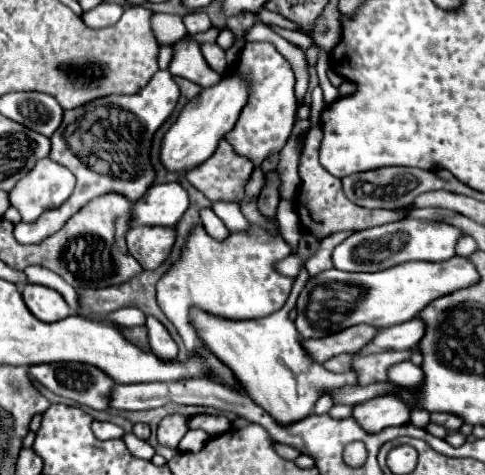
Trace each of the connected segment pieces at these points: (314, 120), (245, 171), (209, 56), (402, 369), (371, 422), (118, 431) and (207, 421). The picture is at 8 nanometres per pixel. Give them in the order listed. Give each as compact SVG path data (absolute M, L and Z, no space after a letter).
M318 85L314 88L311 94L311 113L309 116L311 121L311 127L319 125L321 112L323 111L323 109L325 109L326 106L327 105L323 98L323 91Z
M221 139L213 157L193 169L193 173L187 173L187 181L209 201L237 203L245 195L243 189L253 170L254 165L247 157L235 153L229 141Z
M203 43L201 45L201 51L209 66L217 71L219 74L223 74L228 68L226 53L221 47L216 43Z
M401 361L389 367L389 381L399 387L417 387L421 383L421 369L411 361Z
M377 397L353 407L353 419L369 433L379 433L385 427L407 425L409 409L397 397Z
M93 421L91 423L91 429L95 433L97 439L115 439L115 437L121 437L123 435L123 429L113 425L113 423L101 423L101 421Z
M195 415L189 419L189 427L203 429L207 435L219 435L231 427L231 421L225 415Z

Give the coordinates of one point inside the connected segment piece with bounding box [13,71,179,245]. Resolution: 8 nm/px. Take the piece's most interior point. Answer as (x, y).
(112, 154)

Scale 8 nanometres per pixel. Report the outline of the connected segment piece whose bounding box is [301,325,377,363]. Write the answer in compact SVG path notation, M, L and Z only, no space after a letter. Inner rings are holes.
M353 325L321 339L307 339L307 341L301 339L301 345L311 355L313 361L325 363L335 355L359 351L363 345L367 345L373 339L375 333L377 329L373 329L371 325Z

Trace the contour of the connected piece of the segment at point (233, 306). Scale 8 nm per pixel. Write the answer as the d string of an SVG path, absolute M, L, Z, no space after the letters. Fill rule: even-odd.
M255 223L247 231L229 233L223 241L213 239L203 225L195 225L181 249L181 259L165 271L157 283L157 303L169 321L177 327L187 349L203 347L195 329L189 325L189 309L199 307L207 313L227 319L257 319L279 311L295 283L275 269L275 263L291 253L279 227L267 231Z

